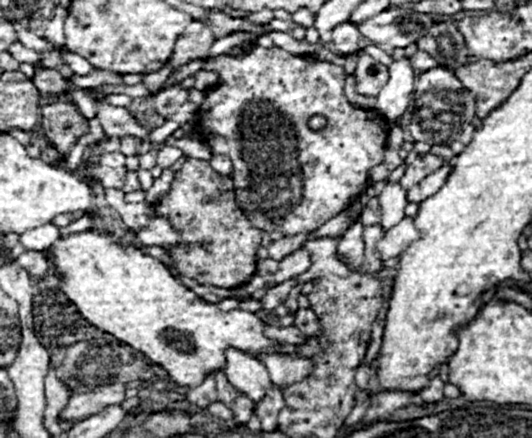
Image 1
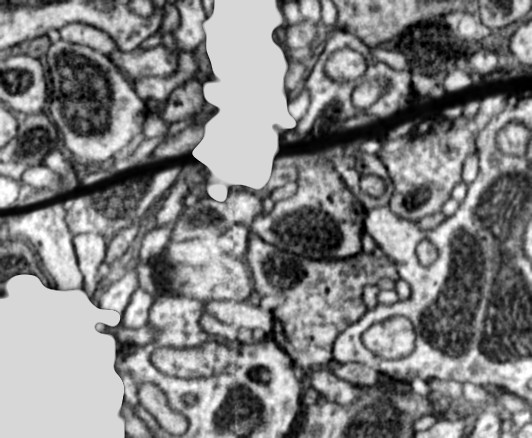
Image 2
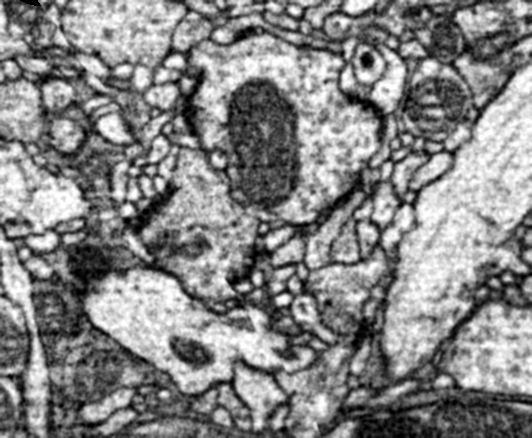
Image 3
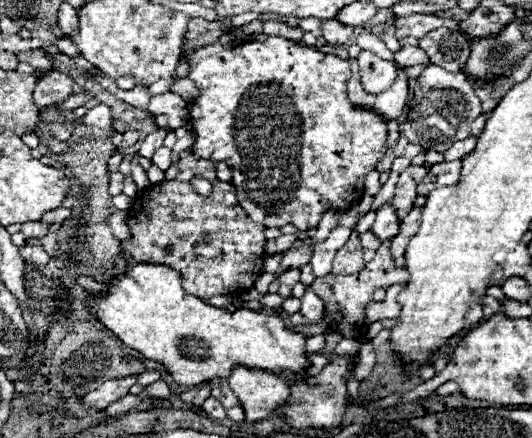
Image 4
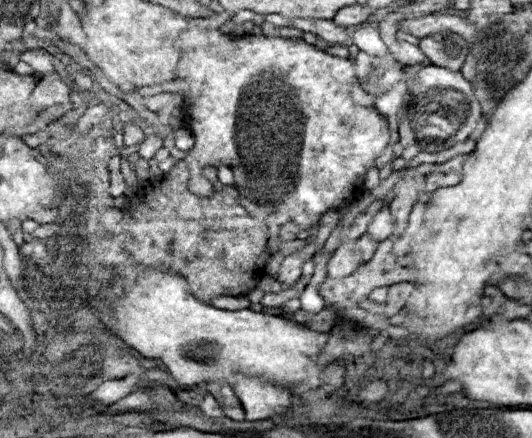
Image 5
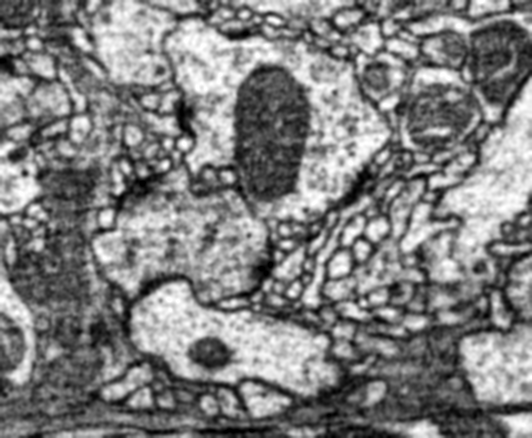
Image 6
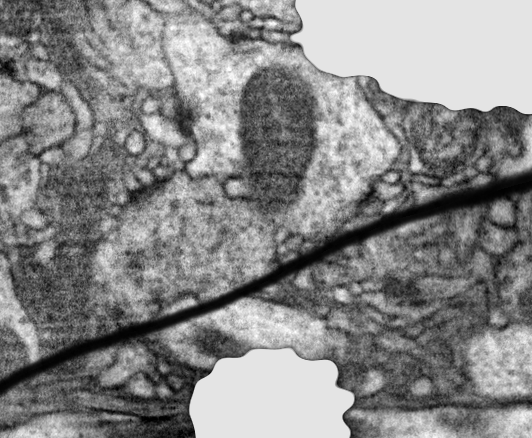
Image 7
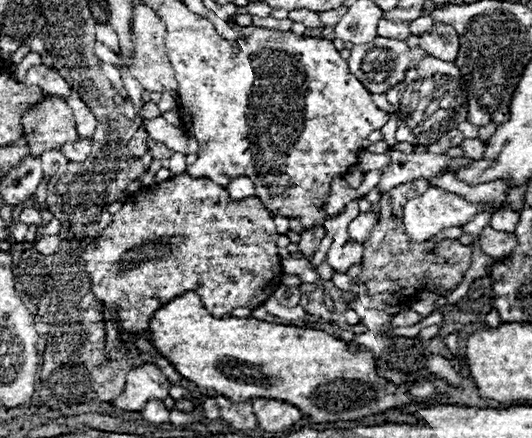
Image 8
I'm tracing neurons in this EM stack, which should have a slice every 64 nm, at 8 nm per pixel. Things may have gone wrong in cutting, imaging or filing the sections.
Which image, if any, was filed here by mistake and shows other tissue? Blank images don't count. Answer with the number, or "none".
2

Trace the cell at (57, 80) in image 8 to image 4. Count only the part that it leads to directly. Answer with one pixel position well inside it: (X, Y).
(37, 59)

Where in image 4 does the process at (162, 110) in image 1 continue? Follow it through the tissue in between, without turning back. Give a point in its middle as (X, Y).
(167, 104)

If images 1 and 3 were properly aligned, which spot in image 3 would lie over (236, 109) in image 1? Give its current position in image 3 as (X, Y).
(231, 101)

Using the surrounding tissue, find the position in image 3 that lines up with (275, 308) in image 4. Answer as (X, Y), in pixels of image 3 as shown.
(270, 300)

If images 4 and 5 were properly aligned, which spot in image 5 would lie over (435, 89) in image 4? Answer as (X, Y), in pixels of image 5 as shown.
(435, 89)

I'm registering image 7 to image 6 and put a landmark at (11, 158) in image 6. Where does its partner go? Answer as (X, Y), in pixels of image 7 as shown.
(15, 167)

